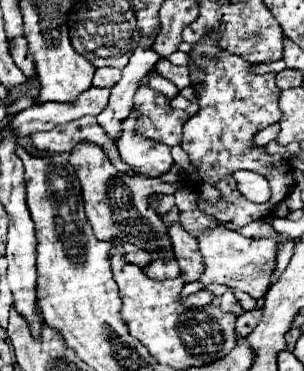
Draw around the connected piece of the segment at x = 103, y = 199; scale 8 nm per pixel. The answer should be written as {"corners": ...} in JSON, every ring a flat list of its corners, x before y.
{"corners":[[79,144,71,154,69,162,77,170,83,200,85,200,85,214,93,226,93,232,99,240,125,240,135,244,141,250,147,250,151,254,151,264,143,268,143,272,149,278,155,280,167,280,179,276,179,264,175,260,175,254,171,252,171,240,167,240,167,226,163,224,161,216,149,208,147,198,149,194,163,192,173,194,177,188,169,182,163,182,161,178,143,178,143,176,127,176,121,174,103,154,103,150,97,144]]}

